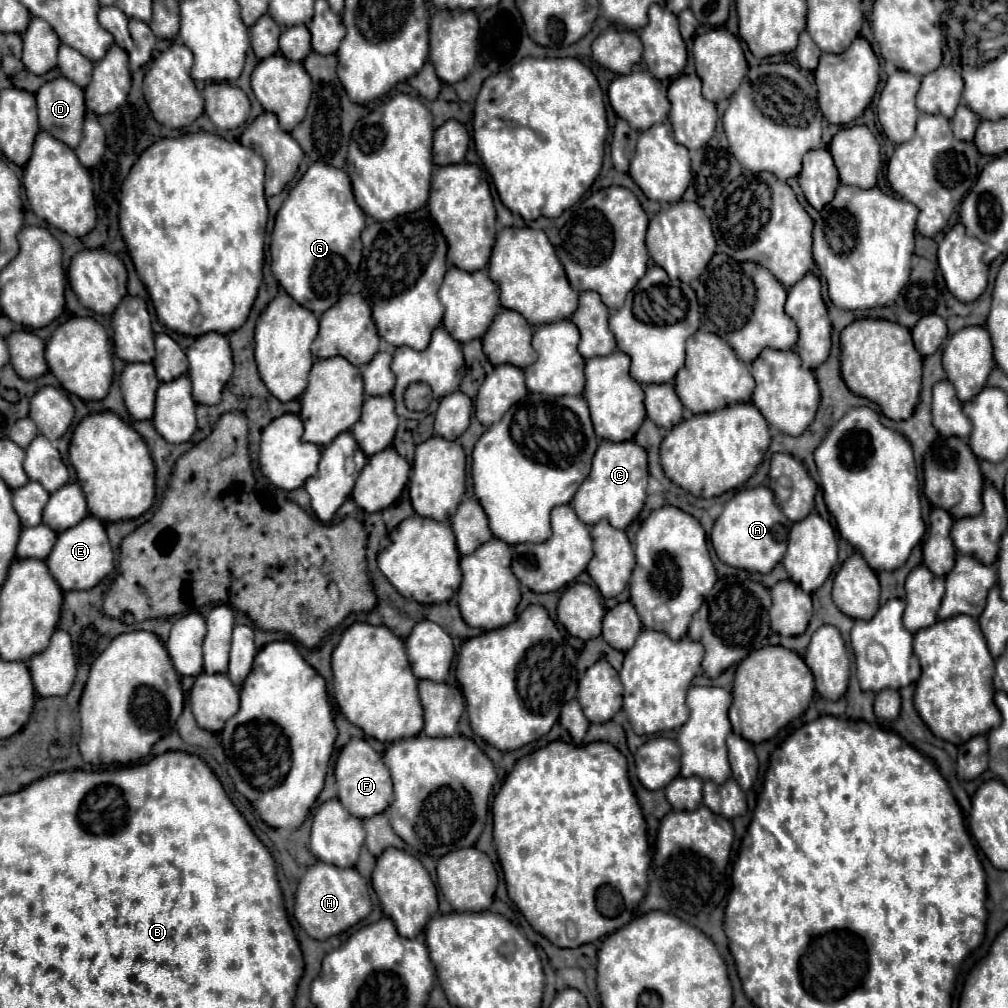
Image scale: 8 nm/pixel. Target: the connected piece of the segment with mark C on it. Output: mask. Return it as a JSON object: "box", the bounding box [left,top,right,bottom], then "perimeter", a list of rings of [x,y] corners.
{"box":[571,442,647,528],"perimeter":[[[601,442],[595,456],[593,456],[593,466],[591,466],[591,474],[587,476],[587,480],[579,486],[579,490],[575,492],[571,506],[575,510],[575,514],[579,516],[581,522],[585,524],[597,524],[599,520],[609,520],[615,528],[627,528],[637,514],[643,508],[645,502],[645,490],[647,490],[647,452],[635,444],[635,442]]]}

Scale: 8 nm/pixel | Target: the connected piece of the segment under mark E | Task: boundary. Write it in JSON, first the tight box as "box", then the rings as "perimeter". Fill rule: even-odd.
{"box":[47,516,113,590],"perimeter":[[[95,516],[83,518],[75,528],[59,532],[55,548],[47,556],[47,568],[55,576],[57,584],[67,590],[89,590],[99,584],[113,570],[113,552],[105,534],[105,524],[95,520]]]}

